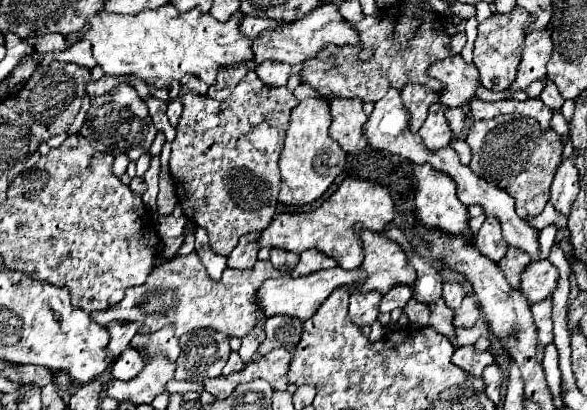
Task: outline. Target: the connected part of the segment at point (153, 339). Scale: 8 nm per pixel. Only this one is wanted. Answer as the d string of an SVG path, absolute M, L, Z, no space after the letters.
M171 325L155 331L155 333L137 333L131 341L131 347L139 349L139 345L143 345L147 357L165 355L169 361L175 361L179 357L179 351L181 351L179 341L173 335Z

